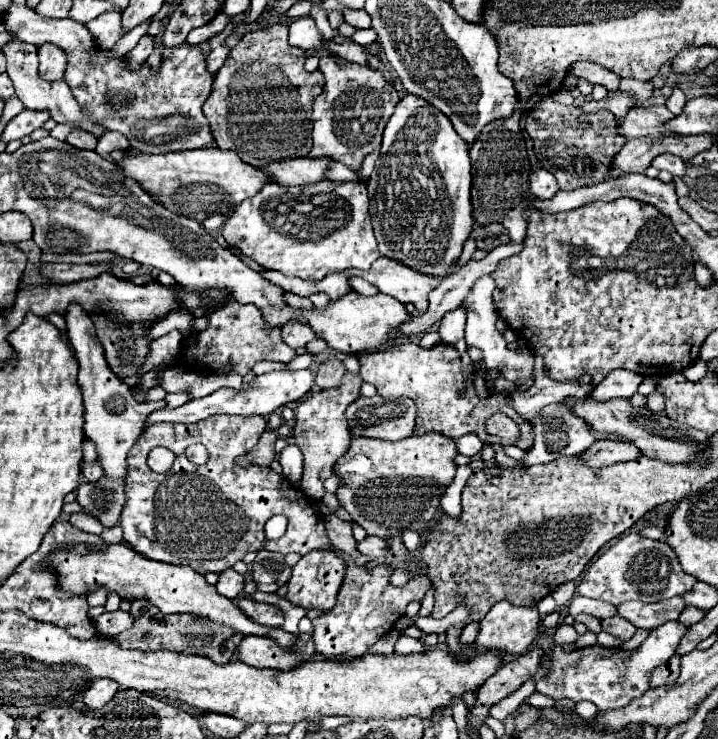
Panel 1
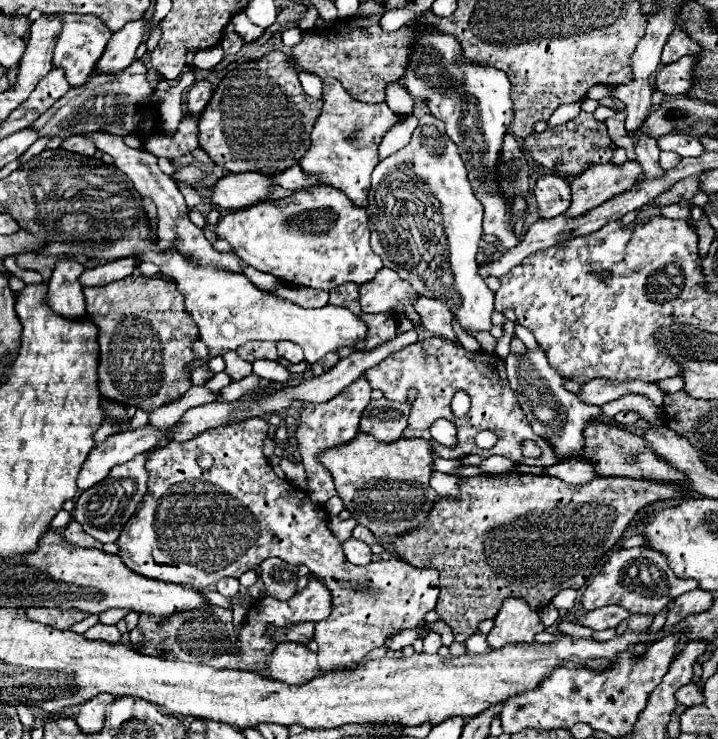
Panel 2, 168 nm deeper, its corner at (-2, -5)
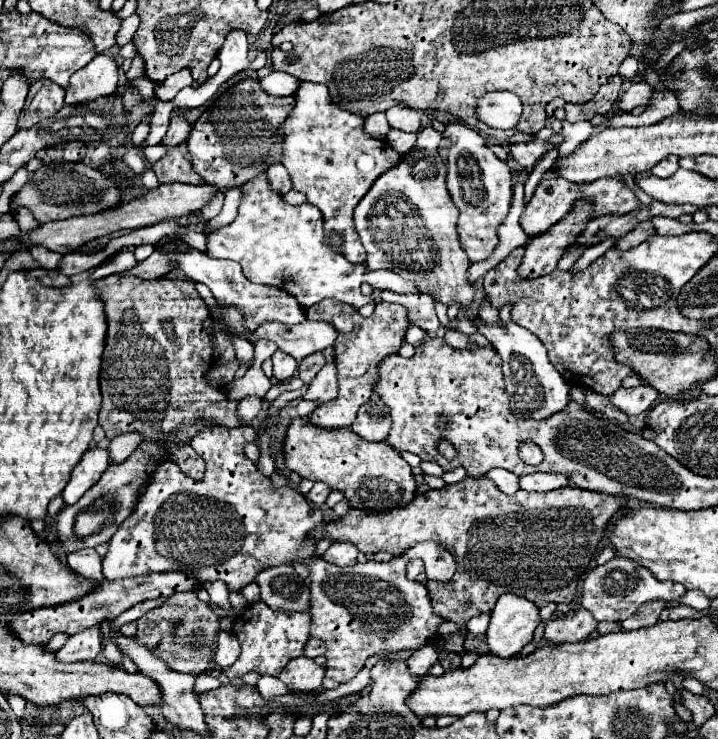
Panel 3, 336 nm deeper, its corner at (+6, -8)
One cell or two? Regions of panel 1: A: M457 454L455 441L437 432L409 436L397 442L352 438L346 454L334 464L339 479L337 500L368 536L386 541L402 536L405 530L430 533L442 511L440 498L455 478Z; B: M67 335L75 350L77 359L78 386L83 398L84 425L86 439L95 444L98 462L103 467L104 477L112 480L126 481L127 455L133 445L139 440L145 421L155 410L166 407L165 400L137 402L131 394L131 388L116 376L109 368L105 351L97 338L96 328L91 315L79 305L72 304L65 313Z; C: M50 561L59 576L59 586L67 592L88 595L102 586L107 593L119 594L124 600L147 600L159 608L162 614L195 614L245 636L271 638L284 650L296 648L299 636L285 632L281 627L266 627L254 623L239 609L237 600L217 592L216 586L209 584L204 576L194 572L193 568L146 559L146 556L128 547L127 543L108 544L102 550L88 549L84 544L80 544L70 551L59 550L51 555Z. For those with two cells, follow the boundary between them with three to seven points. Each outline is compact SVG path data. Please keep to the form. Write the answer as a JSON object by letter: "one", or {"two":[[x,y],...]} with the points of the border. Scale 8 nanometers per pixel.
{"A":"one","B":"one","C":"one"}

